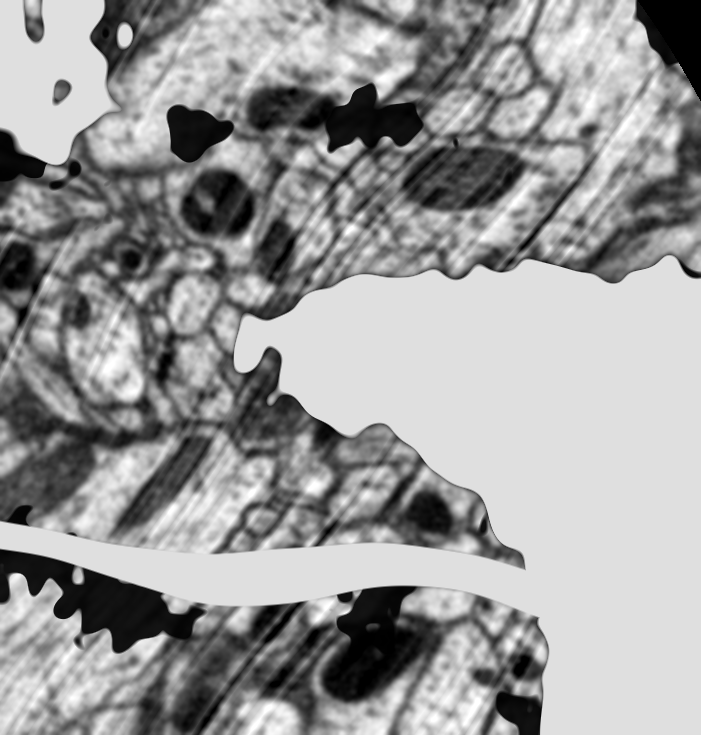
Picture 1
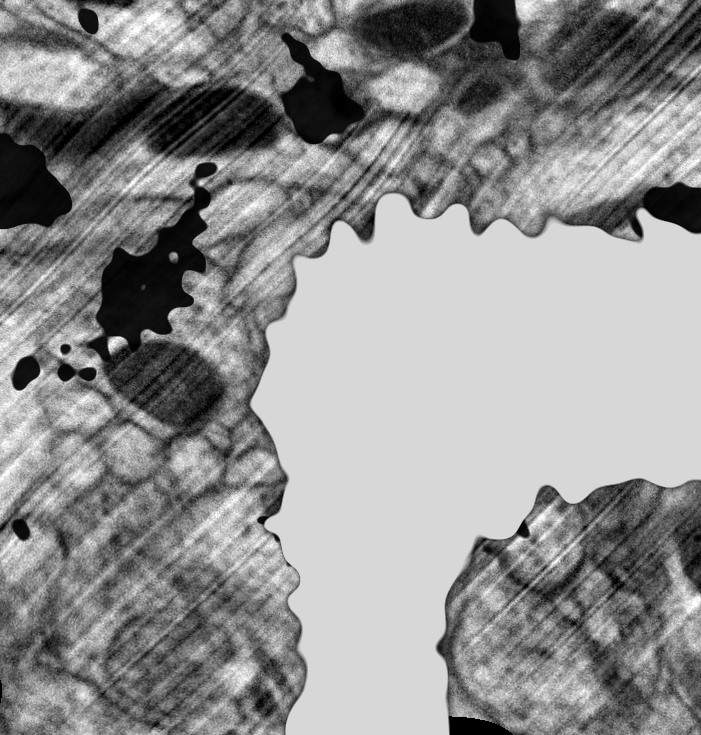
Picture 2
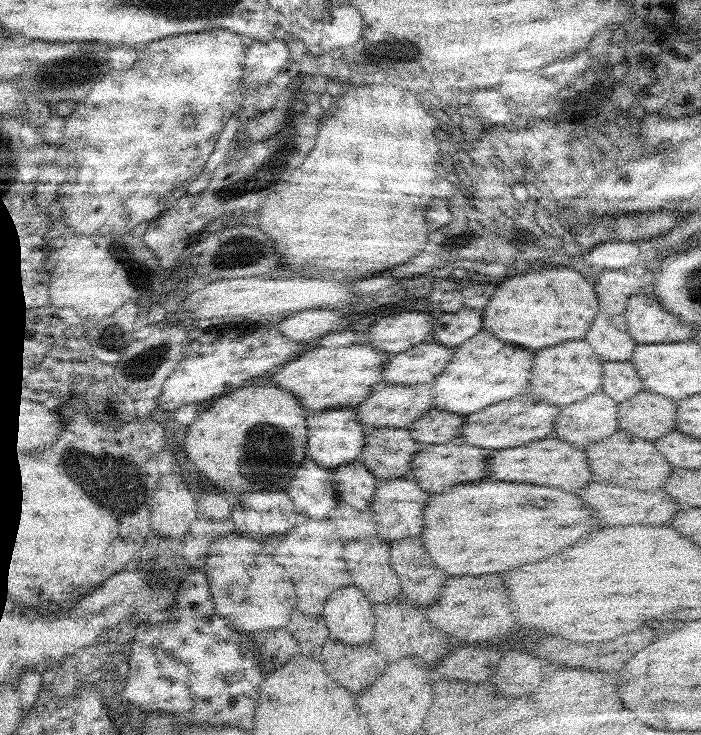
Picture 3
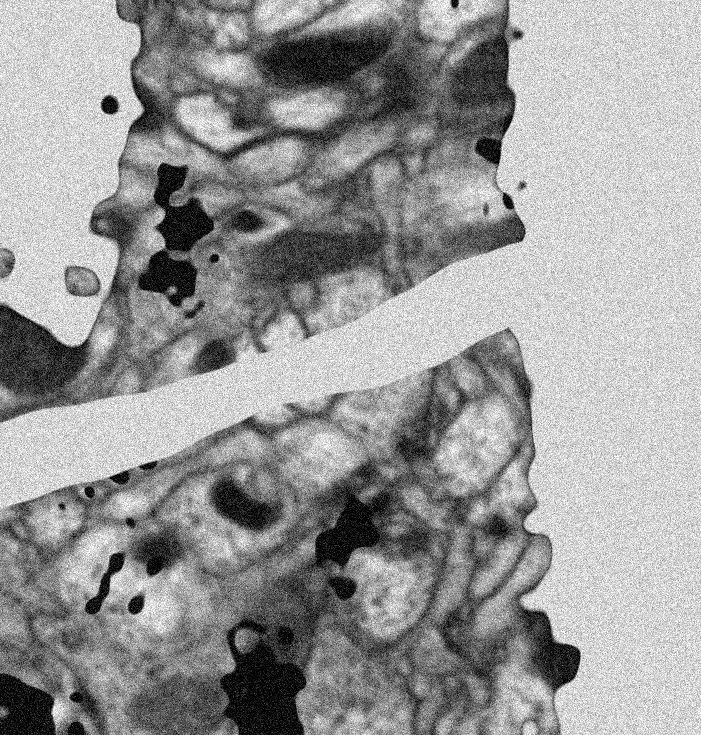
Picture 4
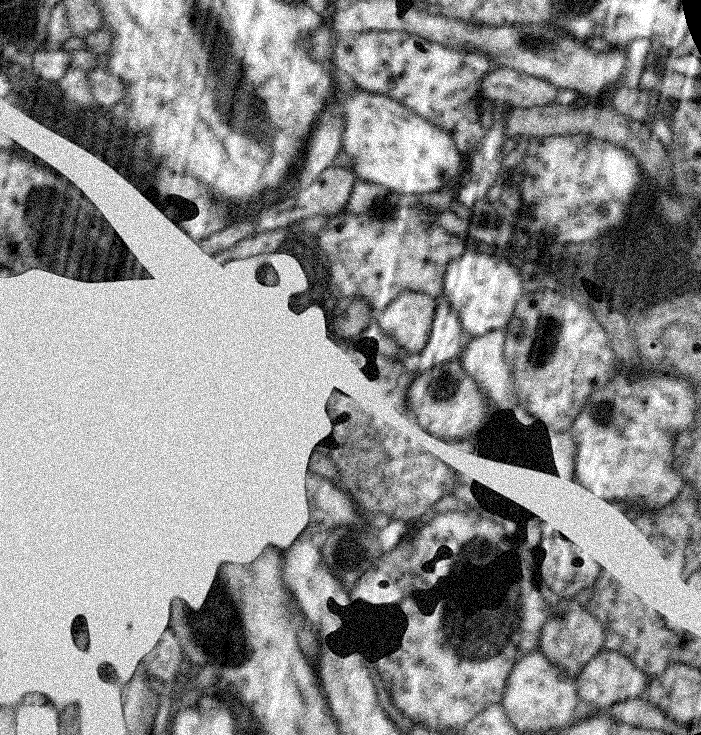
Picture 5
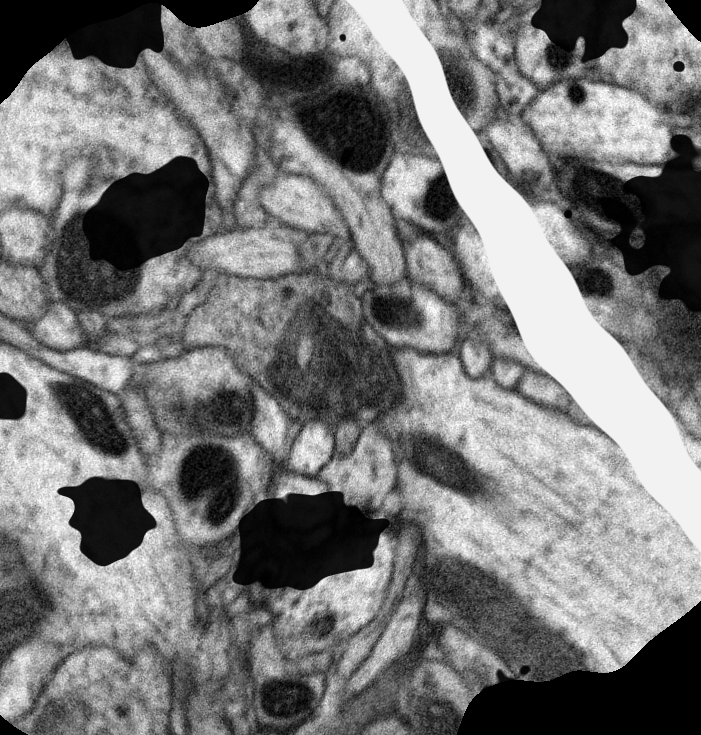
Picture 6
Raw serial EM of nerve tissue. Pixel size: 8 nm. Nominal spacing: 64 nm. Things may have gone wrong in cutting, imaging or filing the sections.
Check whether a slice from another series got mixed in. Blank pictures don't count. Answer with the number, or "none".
3

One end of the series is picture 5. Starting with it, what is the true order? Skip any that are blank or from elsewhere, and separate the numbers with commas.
5, 4, 2, 1, 6

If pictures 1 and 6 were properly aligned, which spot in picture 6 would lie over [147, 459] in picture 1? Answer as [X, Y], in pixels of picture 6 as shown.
[444, 506]

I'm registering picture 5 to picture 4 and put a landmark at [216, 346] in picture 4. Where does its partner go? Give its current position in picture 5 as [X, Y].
[436, 390]

